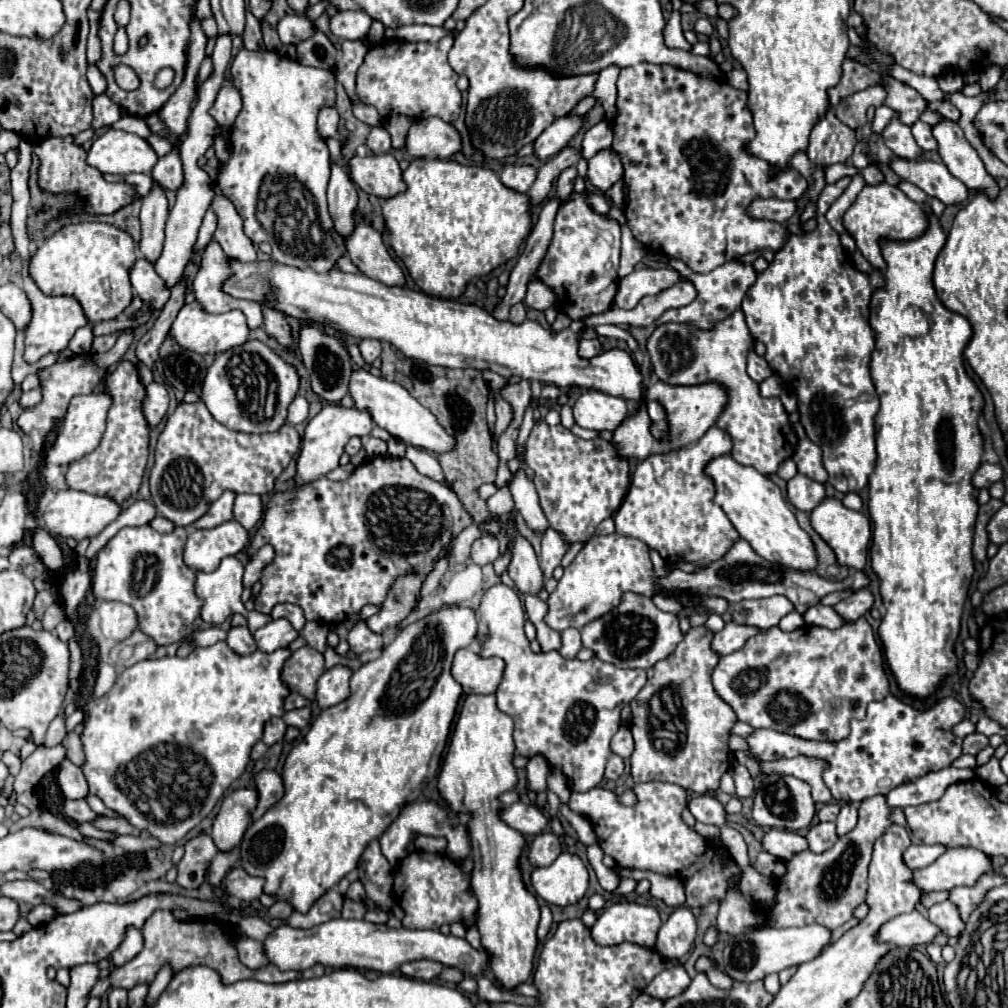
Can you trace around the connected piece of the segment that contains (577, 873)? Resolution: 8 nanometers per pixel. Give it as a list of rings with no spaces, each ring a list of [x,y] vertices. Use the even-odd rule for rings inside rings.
[[[562,852],[552,866],[536,868],[530,876],[534,892],[554,906],[576,904],[588,890],[588,870],[584,862],[570,852]]]

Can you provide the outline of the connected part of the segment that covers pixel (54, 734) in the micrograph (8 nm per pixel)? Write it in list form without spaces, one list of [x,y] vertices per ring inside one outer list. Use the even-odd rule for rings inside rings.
[[[61,711],[49,725],[45,740],[46,744],[44,744],[46,747],[53,747],[57,744],[61,744],[67,733],[65,722],[66,719]]]

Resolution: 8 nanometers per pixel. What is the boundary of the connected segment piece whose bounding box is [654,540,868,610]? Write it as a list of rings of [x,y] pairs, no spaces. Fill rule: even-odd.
[[[738,540],[734,544],[734,548],[722,558],[716,560],[714,564],[710,564],[710,568],[702,570],[702,572],[682,572],[682,570],[674,570],[672,574],[664,576],[664,578],[656,578],[654,580],[656,586],[664,592],[672,592],[676,588],[680,590],[696,590],[696,592],[706,592],[708,596],[722,596],[730,602],[740,602],[744,598],[764,598],[764,586],[780,586],[782,594],[786,598],[790,598],[790,602],[796,606],[798,610],[798,588],[810,590],[814,594],[814,602],[820,602],[820,598],[824,598],[826,594],[834,592],[834,590],[844,590],[844,588],[852,588],[852,590],[860,590],[864,586],[868,586],[866,576],[860,572],[854,578],[846,578],[842,582],[828,582],[824,578],[820,578],[814,572],[794,572],[790,568],[782,568],[780,564],[770,564],[768,560],[764,560],[762,556],[758,556],[750,544],[746,544],[744,540]]]

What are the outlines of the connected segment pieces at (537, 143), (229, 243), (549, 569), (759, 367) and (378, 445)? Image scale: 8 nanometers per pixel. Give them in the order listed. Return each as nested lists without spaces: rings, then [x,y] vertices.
[[[562,116],[556,118],[550,128],[546,128],[536,140],[534,140],[534,156],[538,160],[548,160],[556,156],[568,140],[580,130],[584,118],[582,116]]]
[[[214,196],[210,206],[218,218],[216,232],[212,236],[224,250],[224,254],[234,256],[236,260],[256,260],[256,250],[252,240],[242,232],[242,218],[236,212],[234,204],[226,196]]]
[[[548,528],[546,536],[542,536],[542,550],[540,550],[540,568],[542,568],[544,580],[552,578],[554,568],[560,566],[560,560],[566,552],[568,548],[566,544],[562,544],[562,536],[558,536],[558,532]]]
[[[754,348],[748,352],[748,376],[756,382],[762,382],[764,378],[768,378],[772,374],[770,366],[766,364],[766,360],[762,356],[758,356],[754,352]]]
[[[372,436],[364,438],[364,450],[368,452],[370,458],[372,456],[386,456],[388,454],[386,452],[386,442],[384,440],[378,440],[378,438],[372,438]]]

